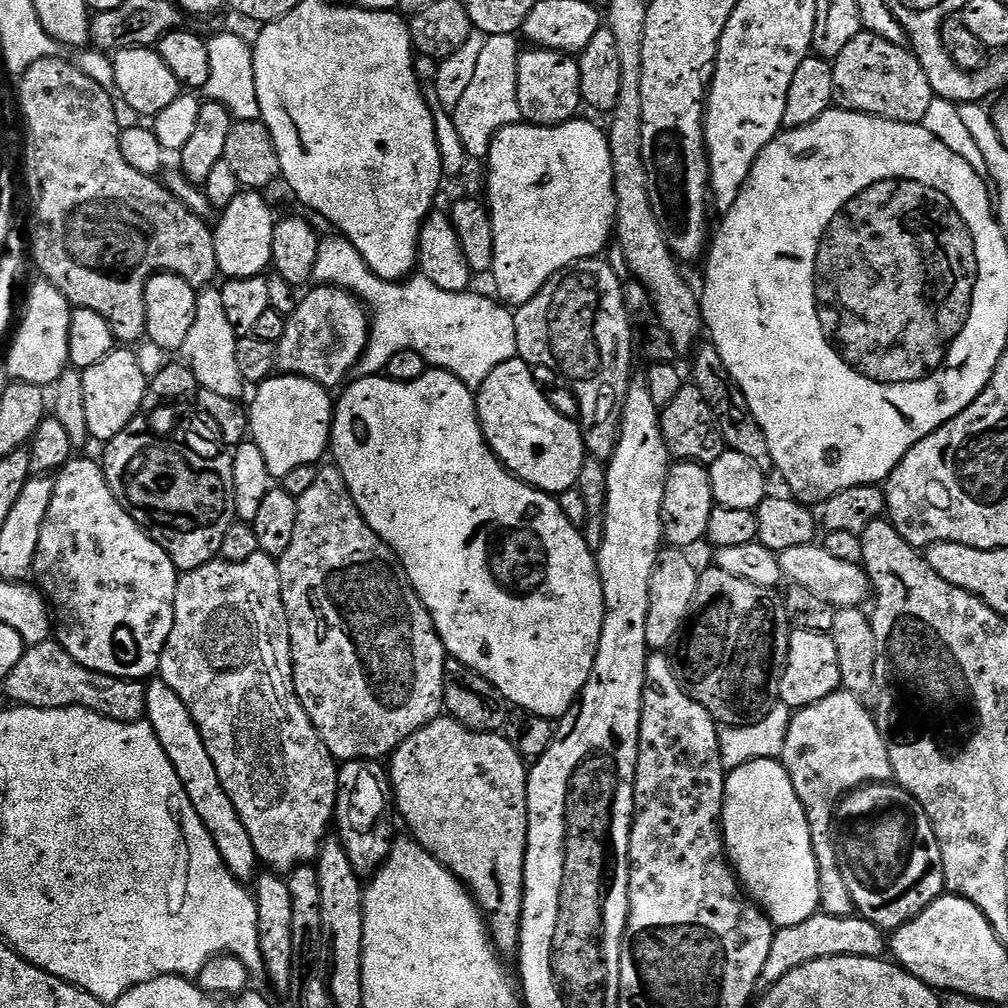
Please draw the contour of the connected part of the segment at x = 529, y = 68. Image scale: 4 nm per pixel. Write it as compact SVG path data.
M529 47L517 58L518 106L529 124L556 128L567 120L577 119L580 99L580 62L575 55L545 48Z

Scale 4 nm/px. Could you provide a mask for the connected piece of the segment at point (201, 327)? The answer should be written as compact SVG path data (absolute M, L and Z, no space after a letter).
M209 286L196 297L194 326L190 326L190 335L182 342L179 359L198 378L201 388L214 390L226 398L240 400L246 385L242 370L238 370L238 337L230 318L226 318L226 306L222 306L220 288Z

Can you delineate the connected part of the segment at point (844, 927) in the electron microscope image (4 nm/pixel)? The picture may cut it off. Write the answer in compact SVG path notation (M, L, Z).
M817 910L810 918L794 926L776 928L773 931L770 954L762 965L759 987L764 990L773 988L779 980L786 978L786 974L790 974L790 970L801 968L822 958L853 956L878 960L889 951L889 948L890 940L885 929L874 926L874 922L870 922L864 916L859 914L835 916L829 912Z

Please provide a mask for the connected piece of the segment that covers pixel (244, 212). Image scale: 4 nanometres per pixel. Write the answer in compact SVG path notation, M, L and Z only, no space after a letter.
M241 190L219 213L220 221L214 224L214 250L218 254L219 275L229 280L254 278L269 271L274 250L274 230L277 217L272 208L256 190Z

